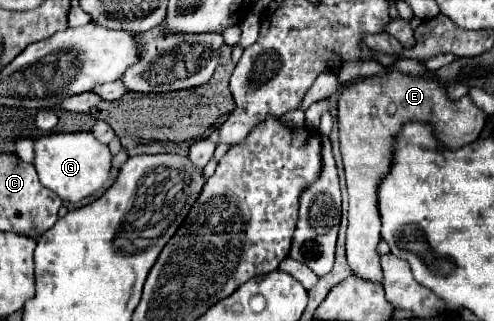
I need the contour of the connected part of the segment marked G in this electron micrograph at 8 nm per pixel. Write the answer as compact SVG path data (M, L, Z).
M53 132L35 140L33 144L35 160L33 166L39 174L39 182L57 192L59 198L67 202L79 202L91 194L95 194L111 170L111 152L105 144L97 142L91 132Z

